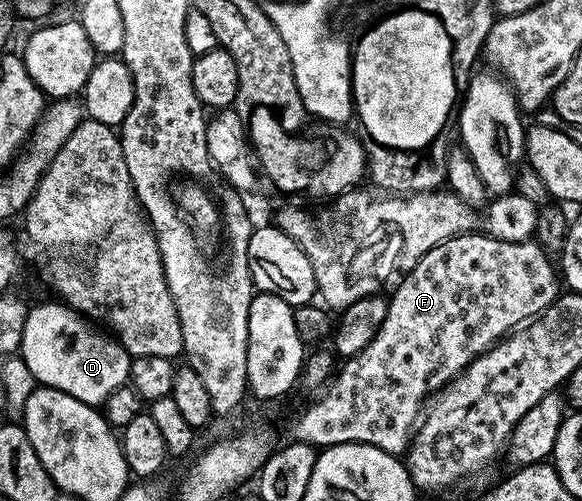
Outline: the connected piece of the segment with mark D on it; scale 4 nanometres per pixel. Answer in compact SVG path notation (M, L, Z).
M60 302L30 306L23 325L19 358L27 369L31 369L40 386L54 387L89 407L97 407L104 404L115 389L129 383L131 356L112 334L96 329L101 330L88 318Z

